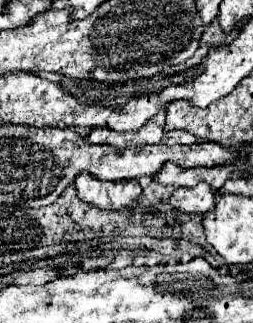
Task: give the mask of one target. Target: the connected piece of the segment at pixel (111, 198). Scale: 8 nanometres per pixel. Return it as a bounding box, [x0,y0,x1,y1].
[74,172,142,210]

